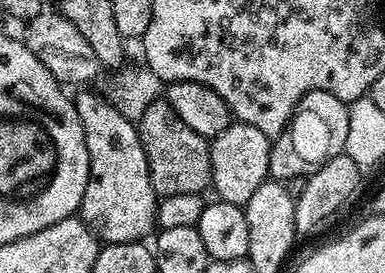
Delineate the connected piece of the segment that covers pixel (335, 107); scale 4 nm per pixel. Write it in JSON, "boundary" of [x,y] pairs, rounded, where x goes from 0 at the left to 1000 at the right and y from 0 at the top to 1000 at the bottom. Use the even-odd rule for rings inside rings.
{"boundary":[[[810,330],[774,363],[764,414],[727,495],[701,531],[699,641],[725,667],[756,667],[777,645],[805,645],[844,586],[891,568],[904,505],[906,410],[901,370],[842,330]]]}

